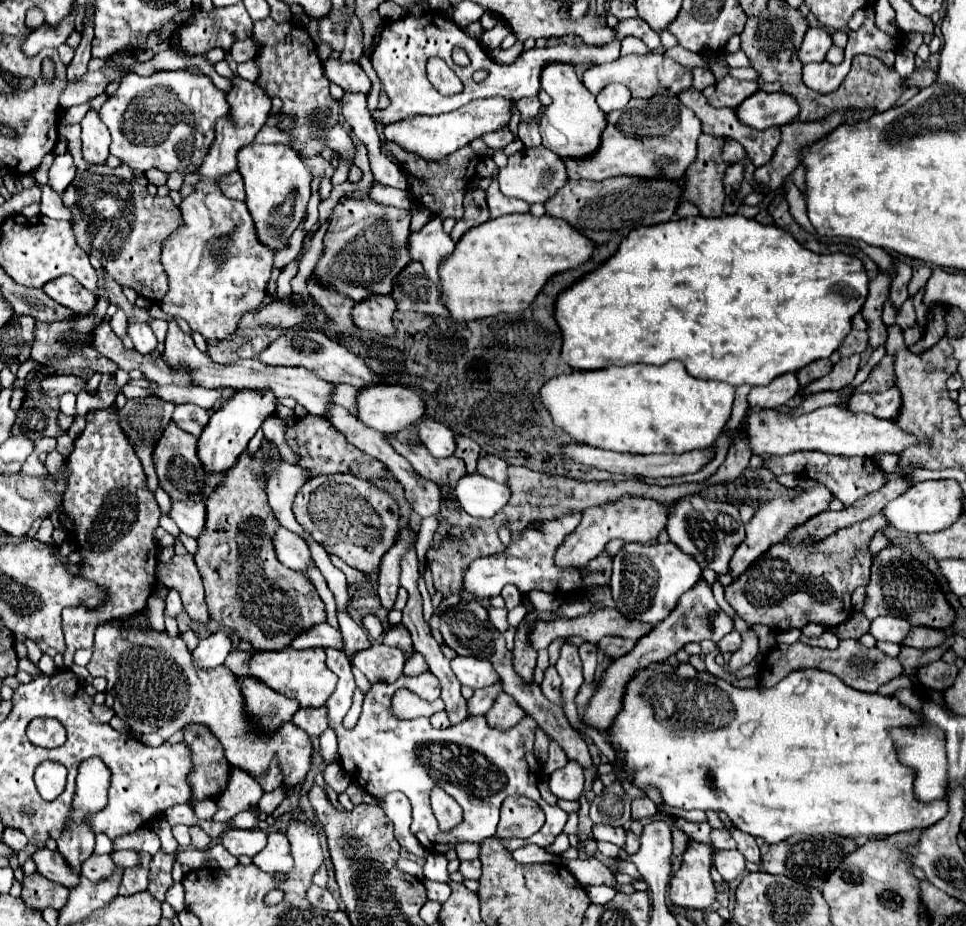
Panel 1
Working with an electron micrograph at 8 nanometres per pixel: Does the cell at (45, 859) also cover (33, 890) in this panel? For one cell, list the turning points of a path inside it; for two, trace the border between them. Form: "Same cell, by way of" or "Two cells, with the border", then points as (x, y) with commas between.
Two cells, with the border (37, 872), (41, 873), (44, 877), (46, 877), (46, 879), (49, 879), (50, 881), (61, 883), (64, 887), (67, 887), (69, 890)

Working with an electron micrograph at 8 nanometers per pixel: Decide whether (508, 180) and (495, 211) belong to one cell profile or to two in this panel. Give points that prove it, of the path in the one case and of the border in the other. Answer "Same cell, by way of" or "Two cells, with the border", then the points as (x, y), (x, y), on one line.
Two cells, with the border (496, 179), (500, 191), (506, 197), (521, 199), (522, 201), (527, 201), (529, 204), (531, 204)

